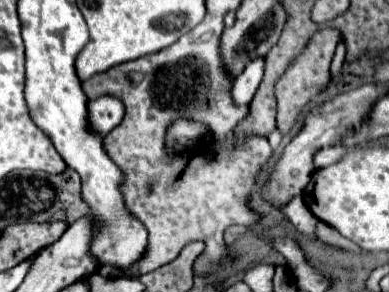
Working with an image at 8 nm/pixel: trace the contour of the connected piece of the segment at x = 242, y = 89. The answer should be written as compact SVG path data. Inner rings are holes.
M255 59L251 61L245 71L233 81L233 87L231 87L231 99L237 107L241 105L249 105L259 83L263 79L263 59Z

